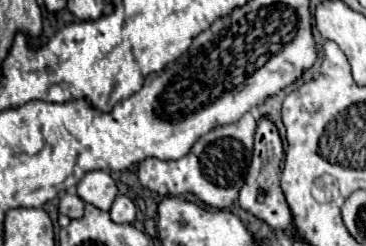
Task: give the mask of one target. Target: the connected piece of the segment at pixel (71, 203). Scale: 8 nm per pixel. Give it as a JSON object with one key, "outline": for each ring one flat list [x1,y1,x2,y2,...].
{"outline":[[63,195,61,197,61,203,59,203,59,213,67,215,69,219,81,219,83,217,83,209,85,209,85,203,81,197,77,195]]}

